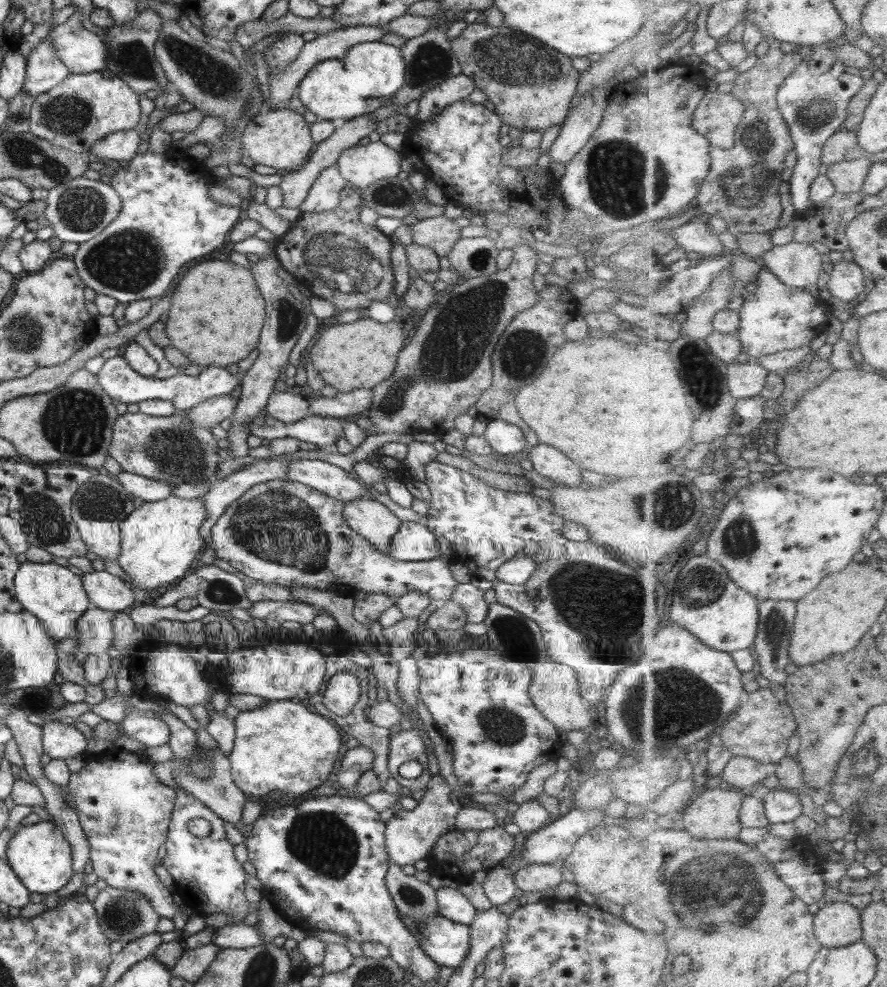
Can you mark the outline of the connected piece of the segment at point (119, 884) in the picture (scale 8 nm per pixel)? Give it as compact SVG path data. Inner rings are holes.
M109 750L95 756L90 762L75 773L70 773L69 784L75 814L80 828L87 839L92 873L104 880L106 886L135 891L149 899L153 910L161 917L173 919L178 913L192 918L194 912L182 902L179 906L173 903L171 893L157 879L154 867L158 863L157 850L164 844L168 832L171 808L175 802L175 790L159 783L151 771L151 761L147 753L133 753L124 750Z

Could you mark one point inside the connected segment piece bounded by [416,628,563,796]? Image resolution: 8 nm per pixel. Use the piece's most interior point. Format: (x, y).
(479, 701)

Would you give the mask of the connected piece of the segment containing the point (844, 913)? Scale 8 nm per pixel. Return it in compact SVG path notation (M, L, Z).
M832 902L814 916L815 933L822 947L849 946L862 941L862 910L846 902Z

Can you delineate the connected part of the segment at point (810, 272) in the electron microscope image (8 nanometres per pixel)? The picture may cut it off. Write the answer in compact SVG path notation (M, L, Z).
M795 242L773 247L767 254L761 258L763 266L766 266L774 272L781 282L796 286L797 288L805 288L809 284L815 284L819 280L819 274L823 270L823 262L827 259L821 257L821 253L817 251L814 244Z

